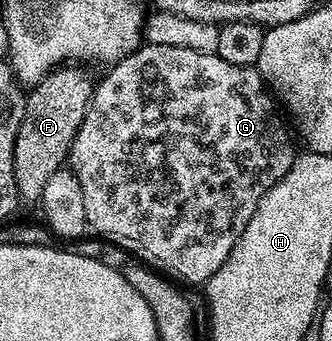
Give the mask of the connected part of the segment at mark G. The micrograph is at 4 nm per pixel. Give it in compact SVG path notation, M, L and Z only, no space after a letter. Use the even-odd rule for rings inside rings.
M231 22L219 27L218 48L215 54L194 51L192 48L174 47L170 44L141 44L133 54L127 54L121 62L115 63L114 68L105 73L109 74L101 82L99 79L95 83L88 111L82 120L82 128L78 128L74 144L68 153L67 165L74 172L74 176L78 176L78 184L82 184L82 204L86 204L89 227L93 231L96 229L100 234L113 234L116 238L125 238L130 245L137 246L146 257L153 258L161 271L167 272L181 283L207 284L214 272L218 272L218 268L226 264L226 256L230 256L246 224L250 224L250 216L254 216L262 196L267 190L274 188L274 184L282 180L282 176L286 176L298 153L297 147L292 147L293 135L278 109L277 99L265 86L264 78L255 67L258 56L262 53L264 31L264 27L253 22Z

